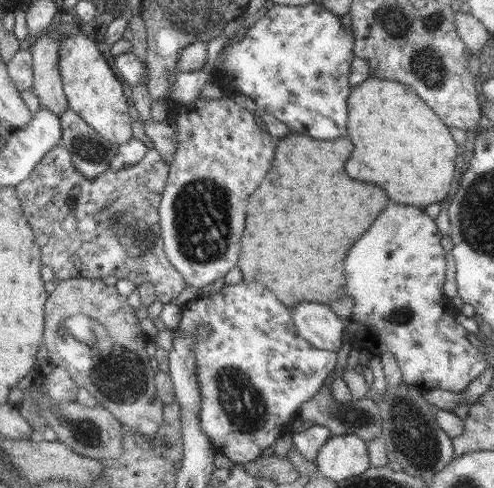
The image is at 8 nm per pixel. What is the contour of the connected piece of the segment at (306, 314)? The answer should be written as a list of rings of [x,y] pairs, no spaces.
[[[301,301],[289,309],[298,335],[318,349],[340,351],[345,327],[343,318],[338,317],[327,305],[312,301]]]

